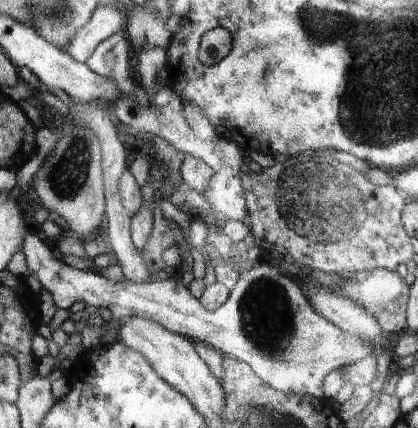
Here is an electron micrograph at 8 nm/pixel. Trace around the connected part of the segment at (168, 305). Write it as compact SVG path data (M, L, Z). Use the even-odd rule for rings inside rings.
M34 234L25 239L24 254L27 256L29 269L40 281L42 287L48 289L54 296L57 307L69 310L77 301L83 301L85 304L97 307L107 316L153 319L193 342L206 343L222 355L244 361L263 381L284 394L309 395L309 397L321 399L325 396L323 380L327 373L339 371L349 364L357 363L365 359L367 355L374 355L376 351L373 342L355 340L351 335L343 333L331 321L327 321L323 315L319 315L309 303L305 290L295 277L275 267L269 267L265 263L255 264L249 271L240 270L238 280L225 303L215 311L208 311L174 274L168 280L157 281L153 278L147 283L137 283L127 278L124 281L114 282L105 278L105 275L99 275L96 270L80 270L68 265L59 256L55 247L45 245L43 239Z

